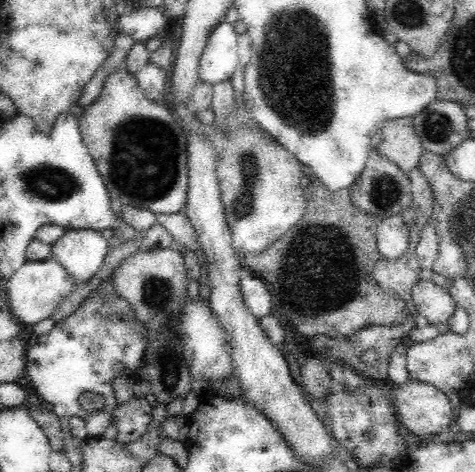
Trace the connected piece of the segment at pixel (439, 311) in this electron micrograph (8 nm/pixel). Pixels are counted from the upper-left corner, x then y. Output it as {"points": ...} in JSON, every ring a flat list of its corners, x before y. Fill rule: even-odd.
{"points":[[420,279,413,286,411,297,416,305,418,314,422,314,422,316,426,317,430,325,448,324,452,314,455,312,456,303,451,297,449,290,436,285,431,279]]}

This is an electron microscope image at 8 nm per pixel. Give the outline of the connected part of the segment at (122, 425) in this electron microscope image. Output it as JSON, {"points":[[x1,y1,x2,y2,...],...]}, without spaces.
{"points":[[133,397,116,405,112,416,117,426,117,439,124,444,134,443,148,430,153,407,145,398]]}

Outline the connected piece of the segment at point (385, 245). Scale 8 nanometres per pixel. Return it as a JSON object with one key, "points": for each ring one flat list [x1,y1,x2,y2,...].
{"points":[[396,214,380,219,375,236,380,257,394,259,402,256,408,249,411,236,407,215]]}

